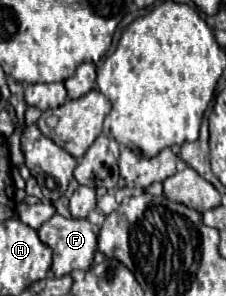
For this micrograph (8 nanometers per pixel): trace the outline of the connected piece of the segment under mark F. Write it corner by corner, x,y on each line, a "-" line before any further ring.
54,214
48,222
44,222
38,230
38,236
54,252
54,276
60,278
72,270
88,270
94,260
98,232
100,228
86,218
76,220

